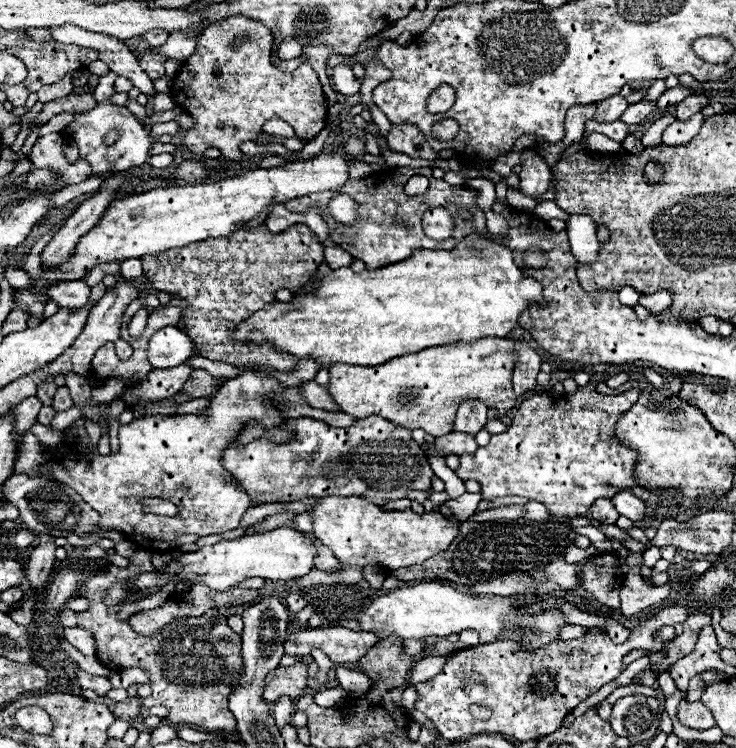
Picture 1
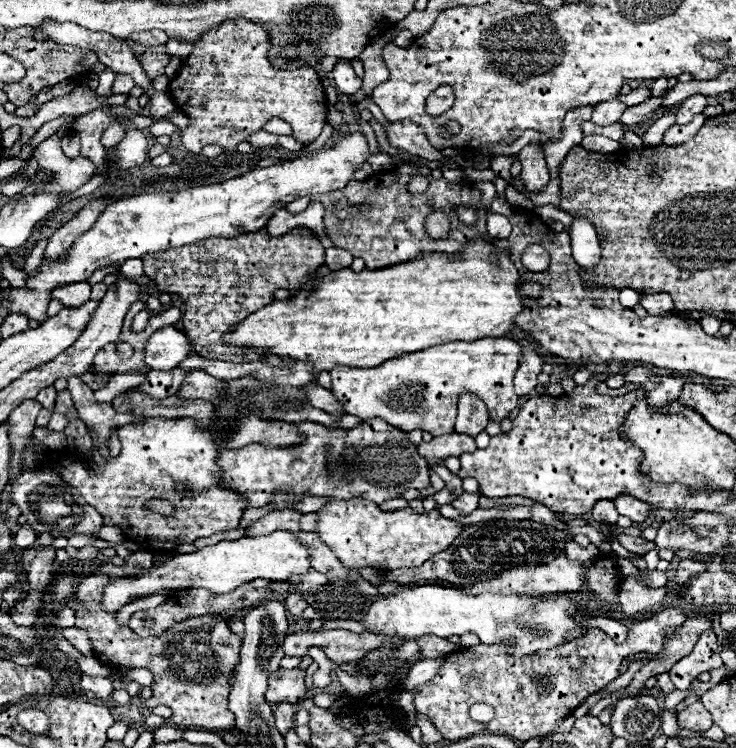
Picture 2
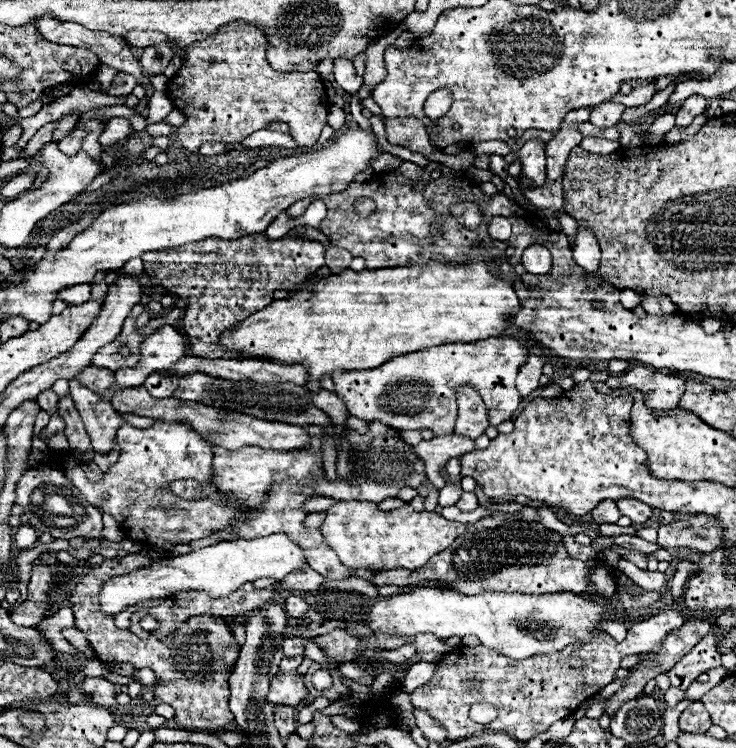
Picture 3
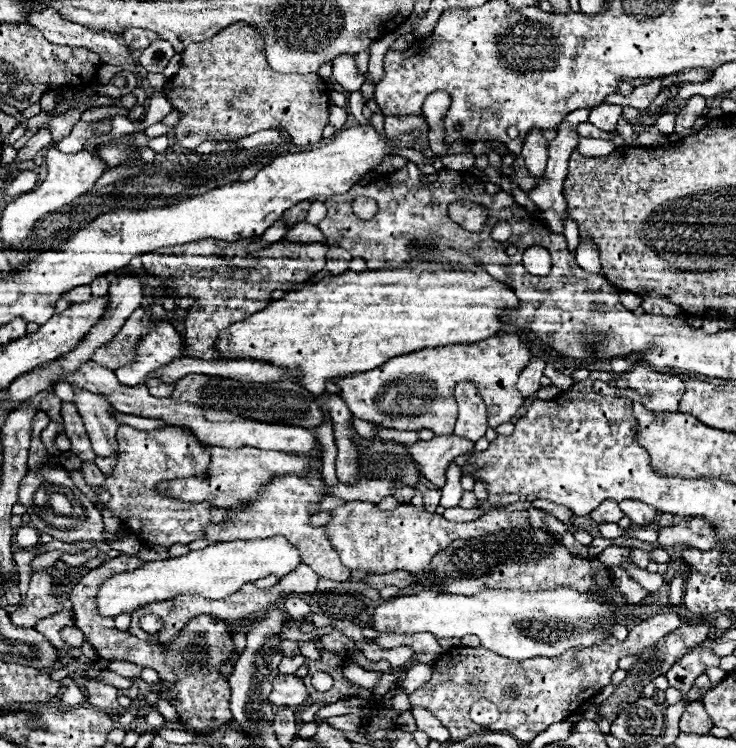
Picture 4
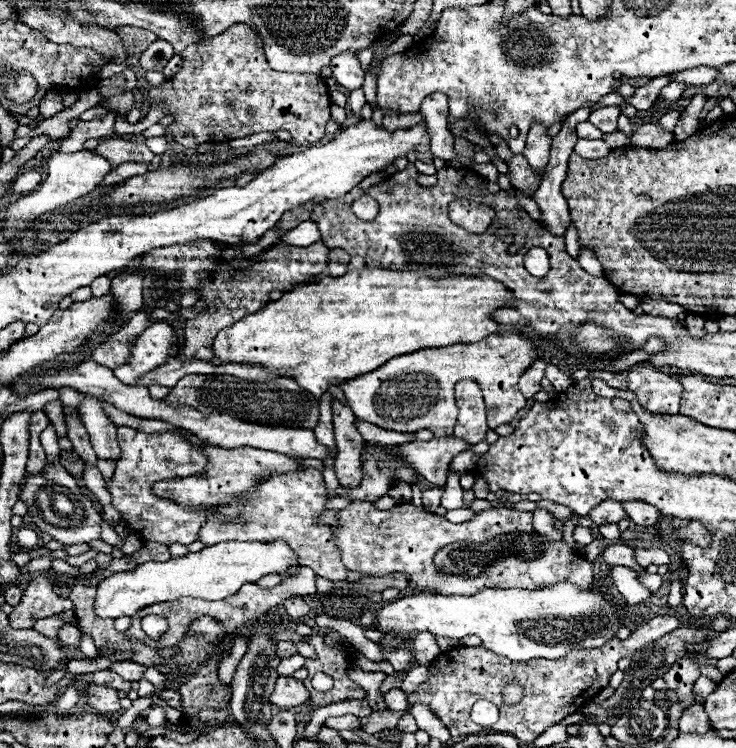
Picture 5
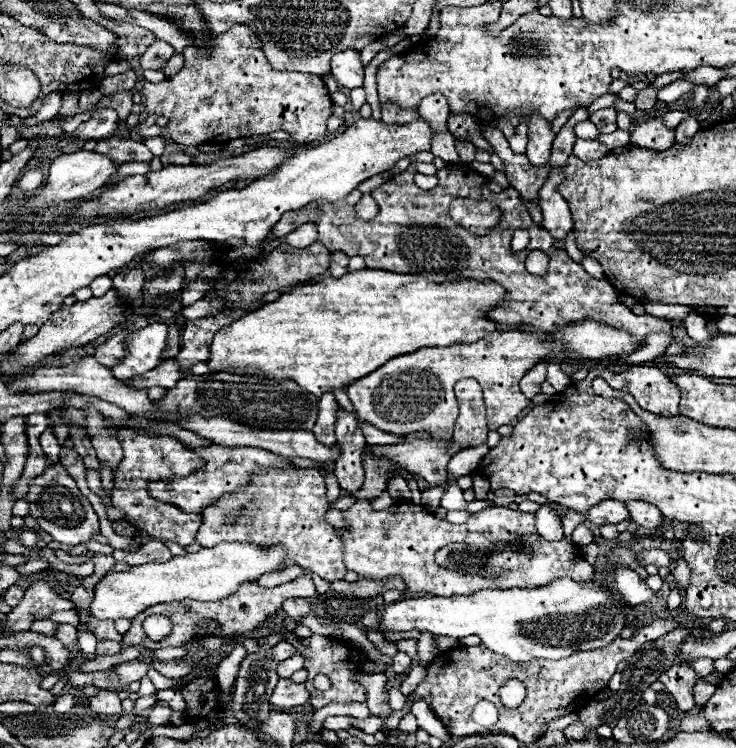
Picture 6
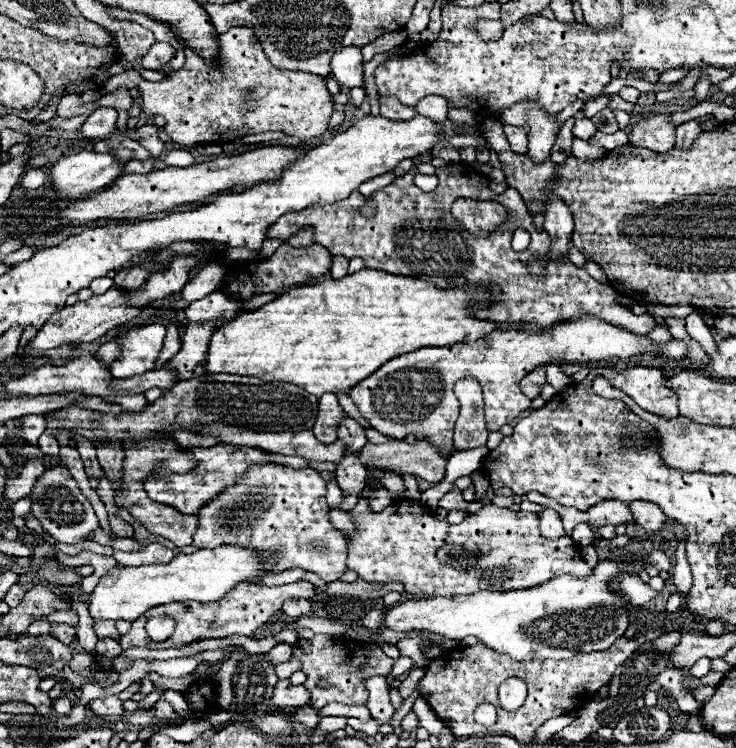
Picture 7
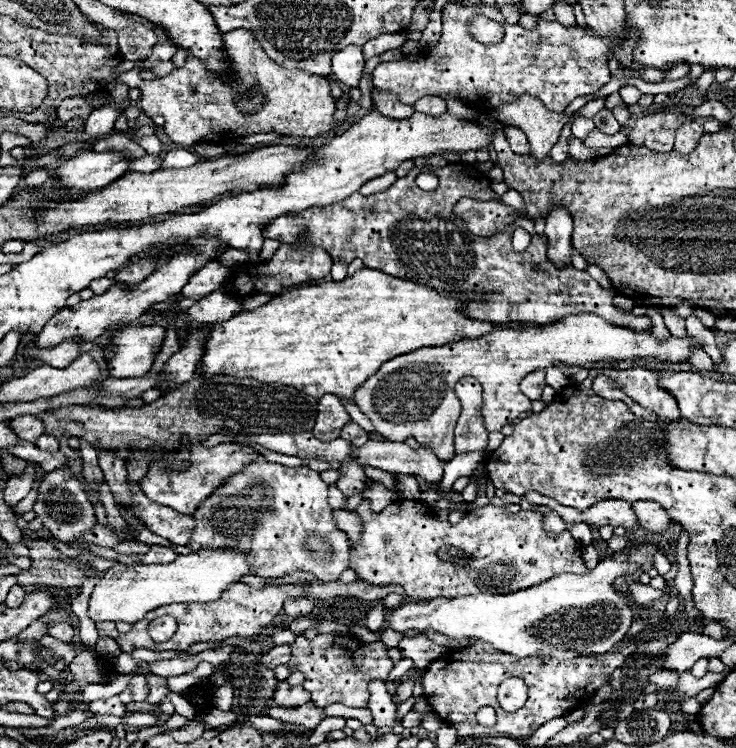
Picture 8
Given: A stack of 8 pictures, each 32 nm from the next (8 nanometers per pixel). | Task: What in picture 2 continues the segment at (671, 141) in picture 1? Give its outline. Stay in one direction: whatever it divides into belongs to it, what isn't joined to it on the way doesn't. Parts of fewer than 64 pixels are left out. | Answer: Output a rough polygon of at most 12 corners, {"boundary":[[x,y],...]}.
{"boundary":[[704,114],[690,124],[674,124],[664,134],[664,144],[688,142],[706,122]]}

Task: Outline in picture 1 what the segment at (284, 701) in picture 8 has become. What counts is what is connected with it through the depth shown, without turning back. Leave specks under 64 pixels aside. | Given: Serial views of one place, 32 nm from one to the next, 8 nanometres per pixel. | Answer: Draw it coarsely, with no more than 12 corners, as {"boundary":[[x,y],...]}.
{"boundary":[[306,666],[276,668],[268,674],[264,700],[304,696]]}

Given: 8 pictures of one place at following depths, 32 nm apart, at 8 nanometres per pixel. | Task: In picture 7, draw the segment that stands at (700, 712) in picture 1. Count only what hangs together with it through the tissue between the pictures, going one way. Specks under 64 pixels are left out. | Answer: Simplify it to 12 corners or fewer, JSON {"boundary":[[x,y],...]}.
{"boundary":[[700,712],[688,716],[684,730],[702,732],[706,730]]}

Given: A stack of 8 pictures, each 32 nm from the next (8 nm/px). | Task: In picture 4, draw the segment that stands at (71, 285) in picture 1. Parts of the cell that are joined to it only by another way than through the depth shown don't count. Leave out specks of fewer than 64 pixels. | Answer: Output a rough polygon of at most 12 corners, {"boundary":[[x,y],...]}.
{"boundary":[[90,286],[74,288],[72,292],[64,294],[74,302],[88,302]]}

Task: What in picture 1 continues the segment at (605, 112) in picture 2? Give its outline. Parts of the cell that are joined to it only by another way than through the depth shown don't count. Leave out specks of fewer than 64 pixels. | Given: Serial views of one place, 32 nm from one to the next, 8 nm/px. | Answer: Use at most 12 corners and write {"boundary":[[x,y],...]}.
{"boundary":[[620,94],[598,102],[594,122],[616,122],[628,104]]}

